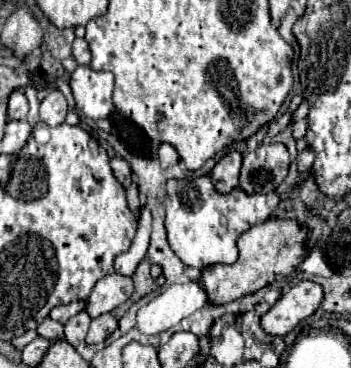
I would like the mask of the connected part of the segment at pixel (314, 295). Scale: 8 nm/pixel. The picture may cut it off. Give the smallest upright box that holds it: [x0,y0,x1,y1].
[260,281,324,335]

